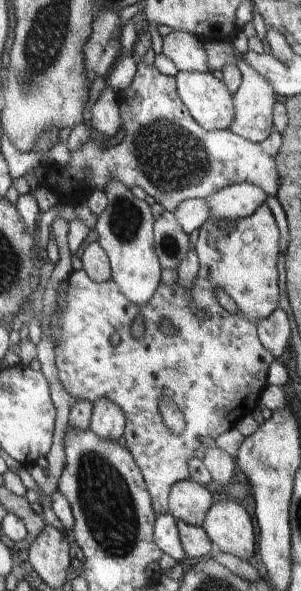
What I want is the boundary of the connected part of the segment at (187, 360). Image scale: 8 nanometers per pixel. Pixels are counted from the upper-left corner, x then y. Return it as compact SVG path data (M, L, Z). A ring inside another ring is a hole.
M266 202L251 215L234 221L209 217L200 227L195 247L199 259L199 271L190 291L176 281L166 285L160 281L154 297L146 305L130 303L120 287L111 279L102 283L92 281L84 270L73 270L66 287L66 305L60 309L60 335L55 345L55 365L58 381L62 388L75 399L94 404L100 399L116 403L124 417L124 443L136 461L146 482L152 507L156 515L169 513L169 493L172 485L190 480L188 462L196 457L196 451L203 447L201 435L222 435L230 431L235 421L250 414L259 403L261 391L267 384L268 367L274 356L260 343L256 323L270 317L280 301L278 288L278 239L279 230ZM217 289L222 289L236 303L236 314L229 313L219 303ZM194 305L206 313L206 317L196 317ZM138 313L144 317L144 335L136 338L132 334L132 324ZM163 322L169 322L177 329L175 334L167 334L161 329ZM117 332L120 343L112 345L111 334ZM165 397L172 399L182 411L186 427L182 433L174 433L162 421L159 401Z

